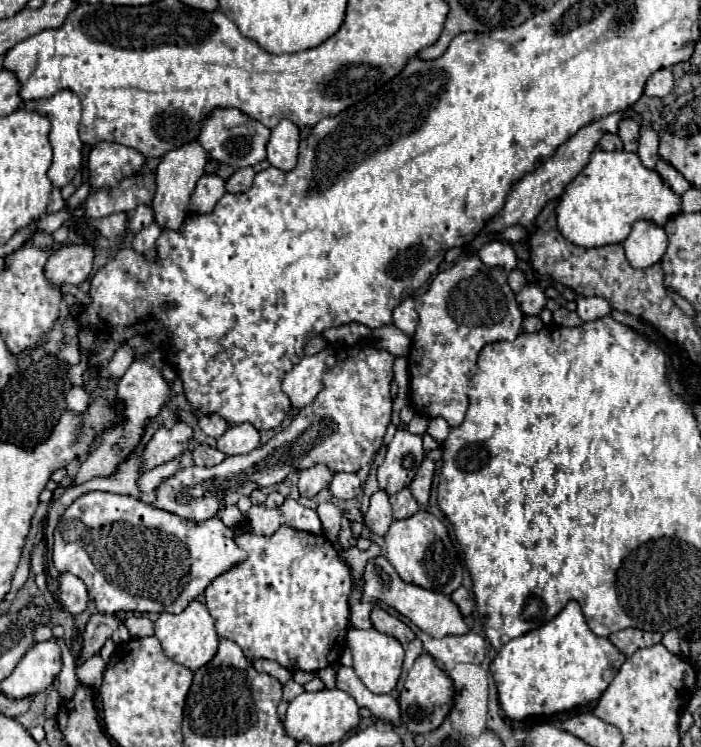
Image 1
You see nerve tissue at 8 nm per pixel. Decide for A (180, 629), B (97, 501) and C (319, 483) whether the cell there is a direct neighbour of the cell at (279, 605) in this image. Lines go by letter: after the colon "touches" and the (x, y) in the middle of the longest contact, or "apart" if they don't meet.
A: touches (214, 619)
B: touches (232, 564)
C: apart

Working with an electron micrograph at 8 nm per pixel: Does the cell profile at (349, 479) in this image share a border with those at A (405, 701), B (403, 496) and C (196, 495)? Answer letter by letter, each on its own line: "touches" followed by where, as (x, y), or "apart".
A: apart
B: apart
C: touches (346, 471)

